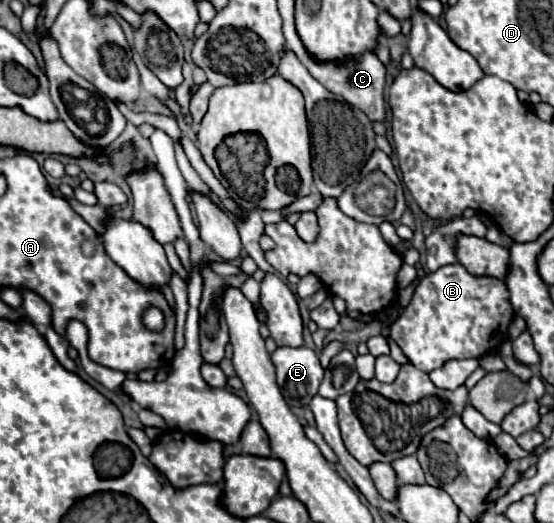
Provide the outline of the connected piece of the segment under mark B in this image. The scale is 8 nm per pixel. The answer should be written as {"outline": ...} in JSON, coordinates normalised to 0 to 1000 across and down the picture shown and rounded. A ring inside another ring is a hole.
{"outline":[[[832,503],[800,507],[789,518],[767,526],[727,591],[720,610],[706,621],[702,644],[727,667],[742,698],[778,713],[814,686],[868,686],[872,679],[901,671],[904,656],[919,644],[919,618],[926,610],[926,587],[919,579],[919,556],[908,533],[897,530],[857,530]]]}

